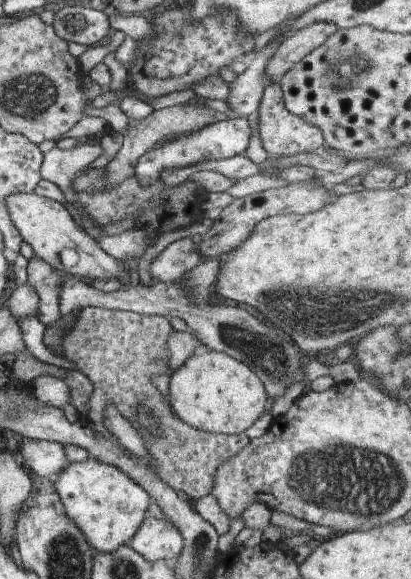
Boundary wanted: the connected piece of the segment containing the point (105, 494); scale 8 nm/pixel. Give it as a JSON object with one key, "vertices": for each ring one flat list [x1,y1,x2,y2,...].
{"vertices":[[87,457,83,462,67,464,55,478,57,480,53,483,53,487,64,507,65,516,73,520,73,524,81,530,81,534,85,536,85,540,89,542,95,553,109,554,109,552,117,550,117,546,127,545,133,538,135,530,147,516,150,497,115,466,107,466,99,460]]}

